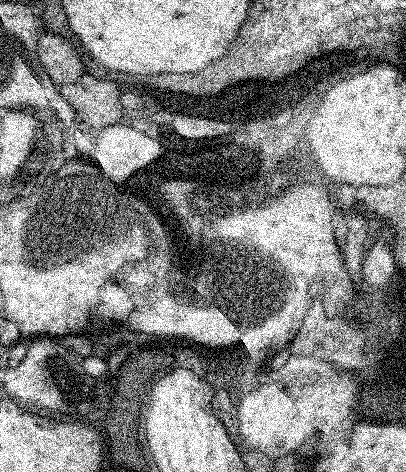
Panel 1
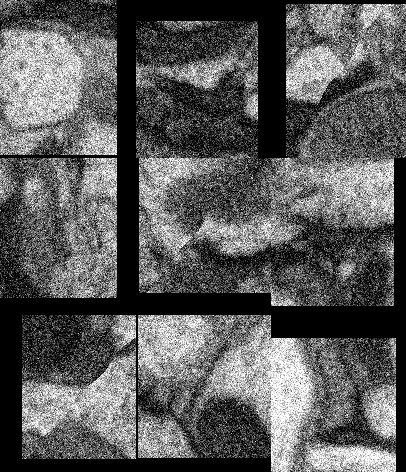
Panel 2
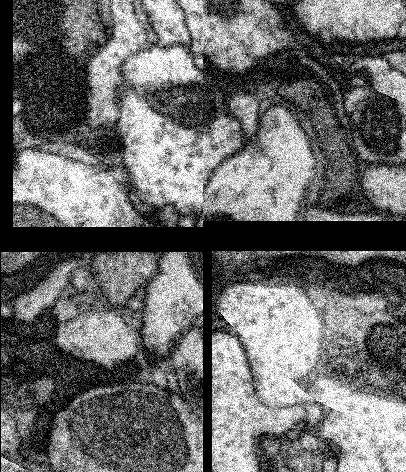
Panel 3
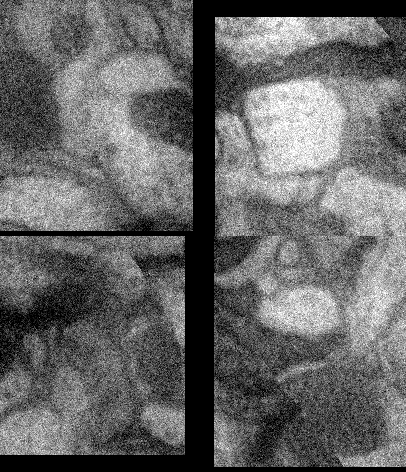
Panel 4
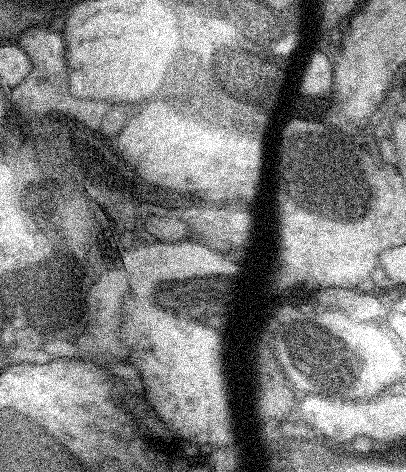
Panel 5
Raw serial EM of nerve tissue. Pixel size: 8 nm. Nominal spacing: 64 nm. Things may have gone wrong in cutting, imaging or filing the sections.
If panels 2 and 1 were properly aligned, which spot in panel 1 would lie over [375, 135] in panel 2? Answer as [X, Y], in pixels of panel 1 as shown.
[81, 223]

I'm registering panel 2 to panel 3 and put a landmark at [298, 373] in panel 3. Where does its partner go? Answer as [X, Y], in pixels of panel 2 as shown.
[64, 115]

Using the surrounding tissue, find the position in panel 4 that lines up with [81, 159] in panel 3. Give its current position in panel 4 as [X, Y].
[68, 178]

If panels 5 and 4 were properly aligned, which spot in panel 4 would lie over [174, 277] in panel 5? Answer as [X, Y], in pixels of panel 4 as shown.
[146, 90]

